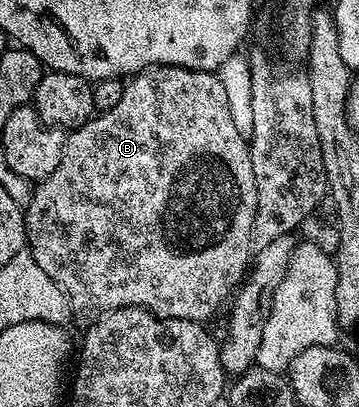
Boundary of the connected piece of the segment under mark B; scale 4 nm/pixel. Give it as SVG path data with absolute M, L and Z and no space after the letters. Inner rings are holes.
M147 67L140 71L138 75L130 76L126 80L121 101L113 105L113 109L100 111L85 125L68 130L66 132L67 140L61 149L61 161L49 177L38 180L37 186L32 190L31 199L25 204L25 218L27 220L27 247L31 255L35 258L37 265L45 271L67 295L71 303L72 316L77 320L87 319L94 321L107 311L121 309L122 307L143 307L147 311L152 311L162 319L188 319L194 323L206 324L207 319L211 319L219 311L219 306L226 304L232 296L233 290L241 283L249 269L249 264L253 259L253 236L255 233L255 214L257 213L257 181L253 177L253 161L251 160L251 148L248 140L243 139L237 133L236 126L233 125L232 114L229 111L229 100L225 95L225 88L219 80L218 74L213 71L194 71L184 67Z

